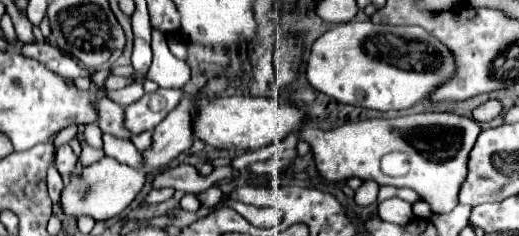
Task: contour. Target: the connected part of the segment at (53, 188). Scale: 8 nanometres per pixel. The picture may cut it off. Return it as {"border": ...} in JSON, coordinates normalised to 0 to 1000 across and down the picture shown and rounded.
{"border":[[[98,703],[94,729],[91,729],[91,797],[94,797],[94,839],[102,847],[102,864],[110,864],[114,839],[118,839],[121,763],[118,763],[118,746],[114,746],[114,729],[110,729],[106,703]]]}

